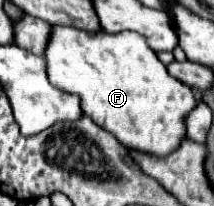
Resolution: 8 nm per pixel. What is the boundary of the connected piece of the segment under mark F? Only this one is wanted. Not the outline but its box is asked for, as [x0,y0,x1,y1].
[45,27,197,155]

